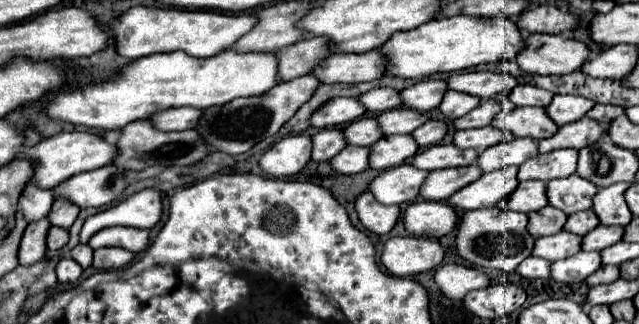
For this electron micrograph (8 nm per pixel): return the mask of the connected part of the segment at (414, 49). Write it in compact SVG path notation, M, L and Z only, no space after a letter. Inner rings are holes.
M452 16L434 18L414 30L394 34L386 46L380 46L386 54L386 76L422 80L432 74L450 74L474 68L478 64L512 60L522 50L524 38L518 26L504 16L476 18L476 16Z

